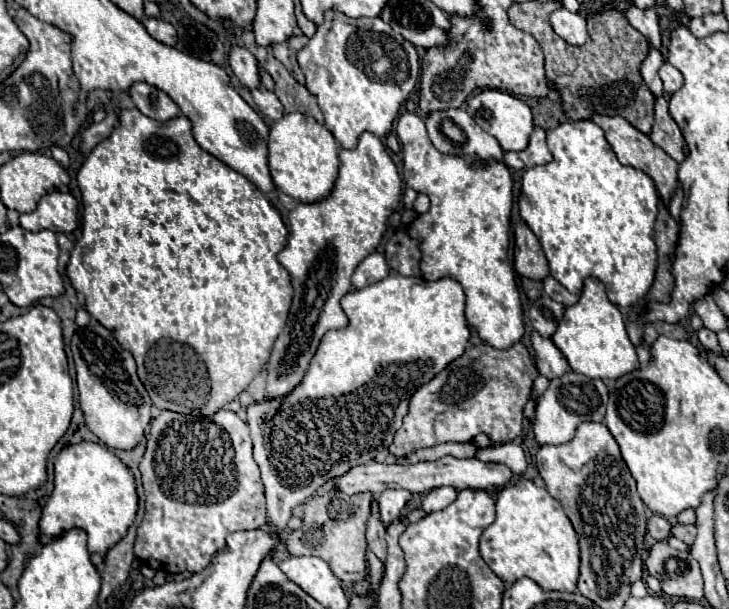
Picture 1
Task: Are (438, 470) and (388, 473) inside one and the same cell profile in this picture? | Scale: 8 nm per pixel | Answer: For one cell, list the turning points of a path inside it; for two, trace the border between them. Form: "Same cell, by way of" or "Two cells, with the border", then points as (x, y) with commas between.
Same cell, by way of (413, 470)

